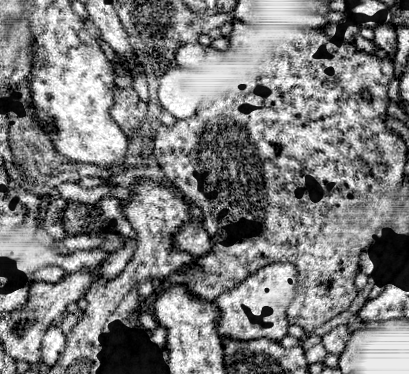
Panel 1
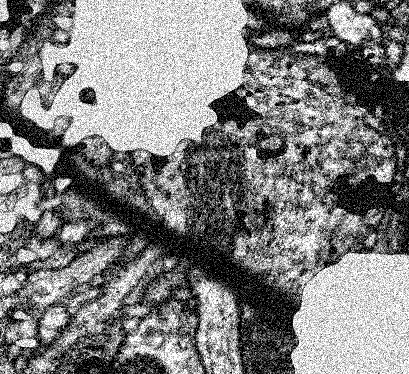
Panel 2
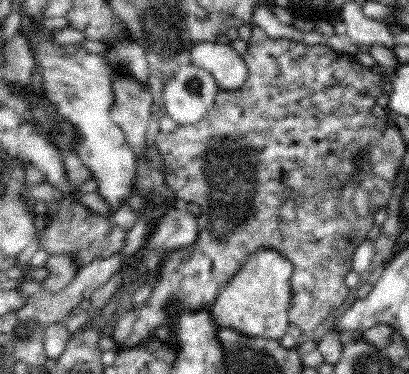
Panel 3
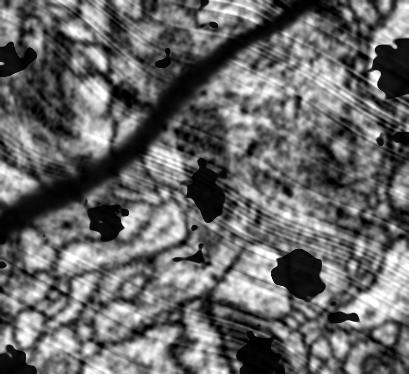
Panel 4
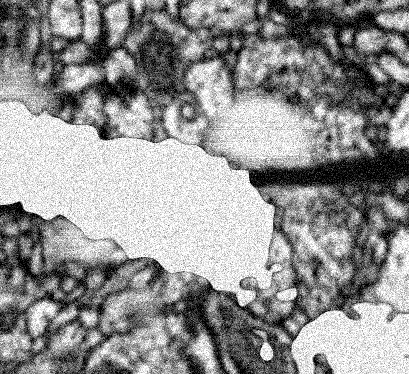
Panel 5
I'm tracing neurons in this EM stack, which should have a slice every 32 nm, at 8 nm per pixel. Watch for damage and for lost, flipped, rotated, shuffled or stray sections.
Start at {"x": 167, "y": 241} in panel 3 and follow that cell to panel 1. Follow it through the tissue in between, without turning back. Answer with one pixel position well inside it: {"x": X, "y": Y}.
{"x": 194, "y": 238}

